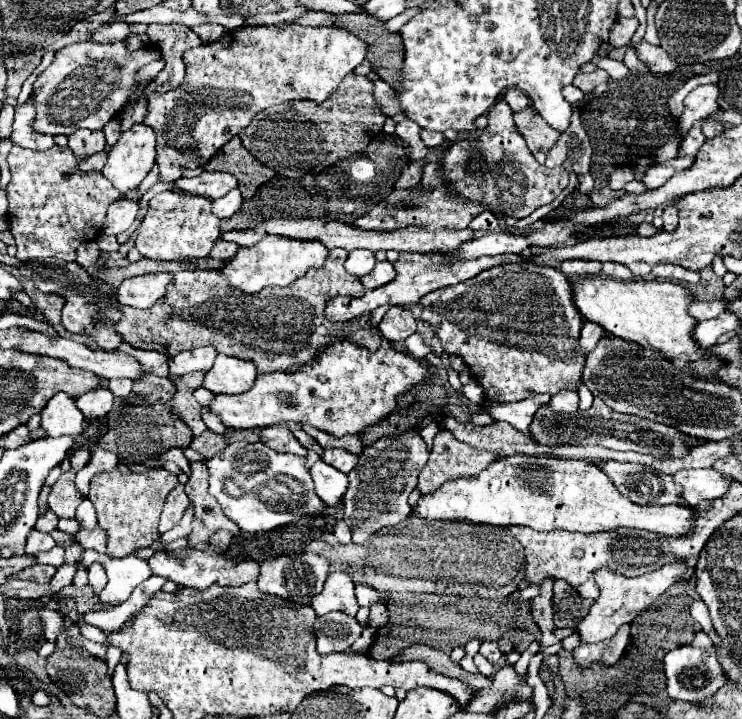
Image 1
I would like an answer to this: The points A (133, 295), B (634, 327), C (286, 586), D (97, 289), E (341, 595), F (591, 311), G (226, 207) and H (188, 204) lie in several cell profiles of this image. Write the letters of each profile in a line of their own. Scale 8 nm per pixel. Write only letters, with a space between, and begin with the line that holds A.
A
B F
C
D
E
G
H

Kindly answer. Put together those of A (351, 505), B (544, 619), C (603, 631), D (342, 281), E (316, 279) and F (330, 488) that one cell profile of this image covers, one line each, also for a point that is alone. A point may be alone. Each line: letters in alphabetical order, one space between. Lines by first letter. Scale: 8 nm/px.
A
B
C
D E
F

